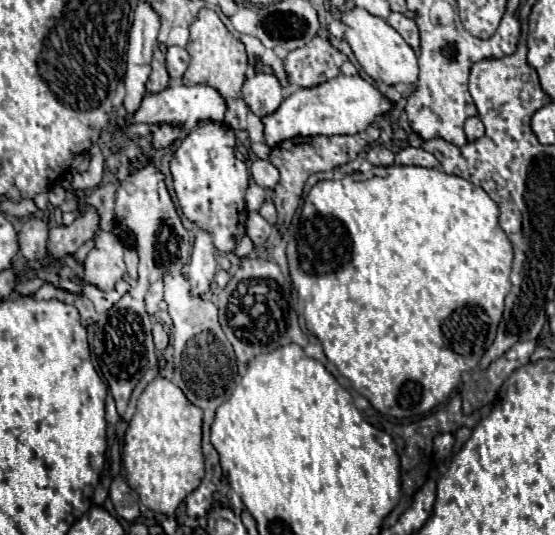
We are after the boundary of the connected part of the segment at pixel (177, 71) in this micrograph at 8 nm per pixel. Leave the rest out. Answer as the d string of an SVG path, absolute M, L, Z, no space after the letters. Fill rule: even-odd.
M170 46L166 52L166 66L168 66L168 74L172 80L180 80L188 68L190 56L184 48L180 46Z

